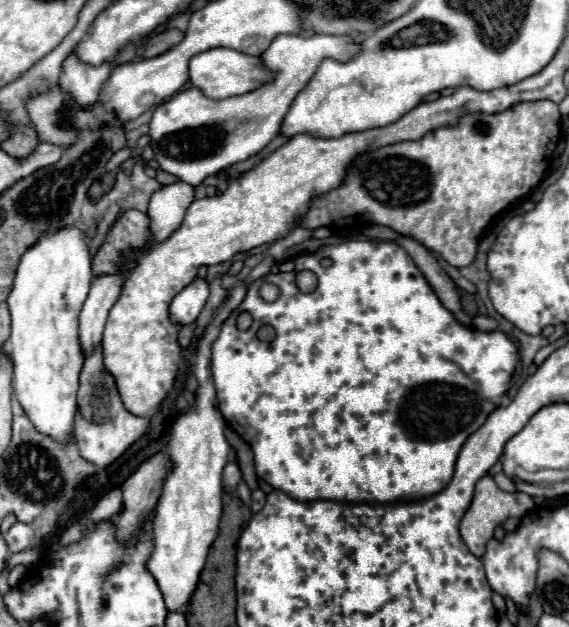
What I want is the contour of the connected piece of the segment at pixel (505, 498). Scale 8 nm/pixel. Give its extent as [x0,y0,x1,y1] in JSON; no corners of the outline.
[459,476,535,558]

